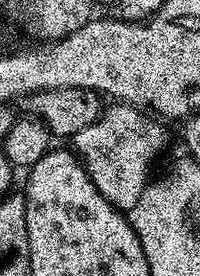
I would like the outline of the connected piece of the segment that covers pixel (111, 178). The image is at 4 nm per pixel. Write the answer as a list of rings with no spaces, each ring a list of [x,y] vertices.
[[[124,103],[110,106],[102,112],[100,119],[91,123],[91,127],[83,127],[83,131],[76,133],[71,145],[99,195],[103,195],[103,199],[111,202],[116,209],[128,211],[135,207],[135,199],[139,199],[151,180],[149,168],[153,160],[165,149],[165,129],[160,120],[134,106]]]

